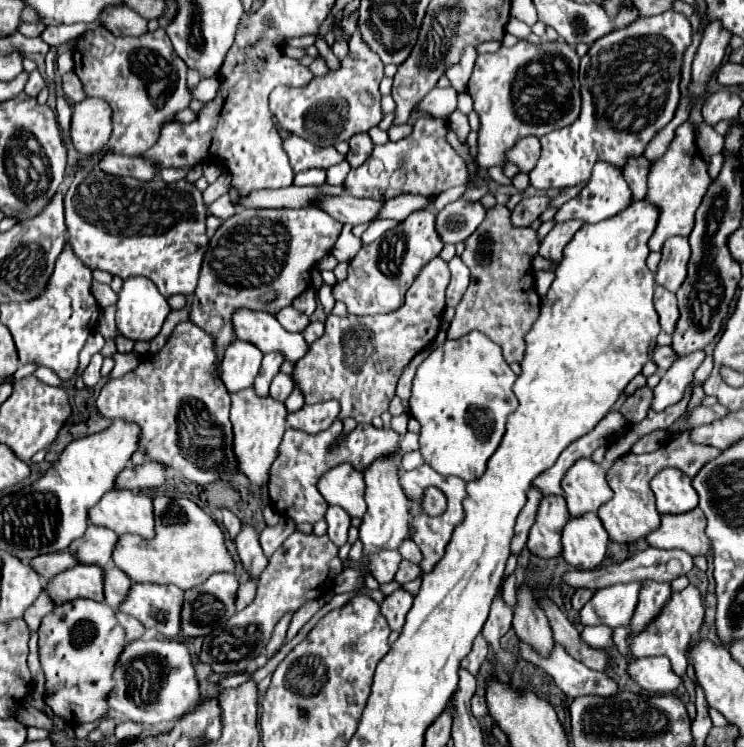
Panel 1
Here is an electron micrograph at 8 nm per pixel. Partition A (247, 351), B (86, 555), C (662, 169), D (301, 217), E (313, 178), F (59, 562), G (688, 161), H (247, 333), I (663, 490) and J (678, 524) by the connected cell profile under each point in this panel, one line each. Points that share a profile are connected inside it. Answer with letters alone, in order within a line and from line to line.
A
B
C G
D
E
F
H
I
J

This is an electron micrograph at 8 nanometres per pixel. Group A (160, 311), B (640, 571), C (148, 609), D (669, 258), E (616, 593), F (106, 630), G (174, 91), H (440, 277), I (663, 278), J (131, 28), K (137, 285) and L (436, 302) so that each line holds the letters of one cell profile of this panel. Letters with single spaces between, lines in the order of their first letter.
A K
B
C
D I
E
F
G
H L
J

